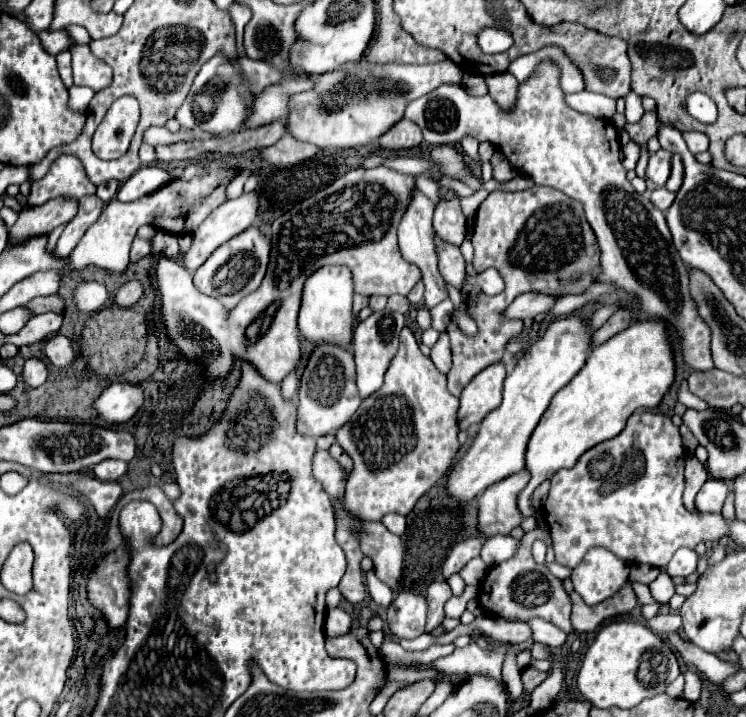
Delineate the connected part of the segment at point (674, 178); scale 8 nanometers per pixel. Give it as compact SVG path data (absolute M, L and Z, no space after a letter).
M678 154L672 156L672 172L670 172L670 178L666 182L666 188L670 192L678 192L680 184L682 184L682 178L684 178L684 168L682 168L682 158Z

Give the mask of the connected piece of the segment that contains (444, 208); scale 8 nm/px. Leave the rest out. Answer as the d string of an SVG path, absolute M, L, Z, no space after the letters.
M442 200L436 206L436 210L434 210L434 228L436 228L436 234L448 244L460 246L464 242L466 218L460 210L458 200L448 200L448 202Z

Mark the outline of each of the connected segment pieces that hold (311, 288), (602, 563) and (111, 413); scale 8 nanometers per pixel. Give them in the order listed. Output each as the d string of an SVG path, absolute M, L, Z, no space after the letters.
M324 266L304 284L298 328L312 344L336 344L350 348L352 342L352 274L346 266Z
M592 548L584 562L572 570L574 590L588 606L596 606L612 598L628 580L630 564L612 556L604 548Z
M112 382L94 402L98 416L108 424L130 420L144 404L144 392L138 384Z

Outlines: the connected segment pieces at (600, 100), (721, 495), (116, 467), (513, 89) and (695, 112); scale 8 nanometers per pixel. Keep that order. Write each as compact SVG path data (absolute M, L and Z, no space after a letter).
M588 90L580 94L566 94L566 102L574 110L596 116L600 120L610 120L616 114L616 100L606 98L602 94L592 94Z
M708 478L706 484L700 488L700 492L696 494L696 508L708 514L720 512L726 496L728 496L728 486L720 480Z
M106 460L106 462L100 462L94 466L94 474L98 480L104 480L104 482L116 482L120 480L128 470L128 464L126 462L118 462L118 460Z
M502 72L502 74L486 76L486 86L488 86L488 94L500 106L500 110L512 112L512 108L516 106L516 100L518 100L520 82L510 72Z
M690 94L686 98L686 108L690 116L704 116L704 124L712 124L718 118L716 104L706 94Z

